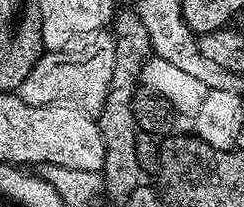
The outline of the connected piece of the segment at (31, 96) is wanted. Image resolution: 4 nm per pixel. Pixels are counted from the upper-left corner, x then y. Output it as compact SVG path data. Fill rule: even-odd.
M100 31L84 37L78 43L61 51L47 51L37 67L29 71L17 95L30 105L74 105L88 115L98 114L109 95L115 66L115 38L110 32Z

